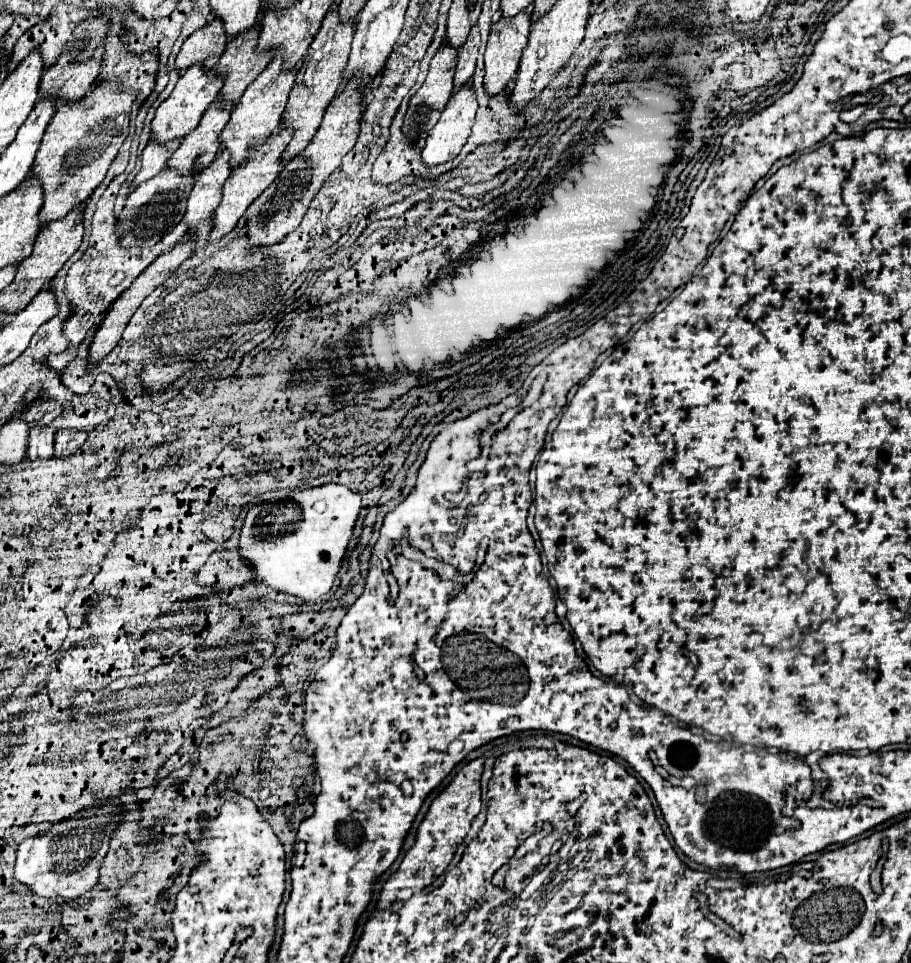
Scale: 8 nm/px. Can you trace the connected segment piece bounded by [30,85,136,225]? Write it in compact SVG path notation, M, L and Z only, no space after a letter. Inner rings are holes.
M94 85L80 101L62 105L48 125L30 173L42 185L44 205L38 213L40 225L66 217L72 209L88 201L92 191L102 183L106 171L128 135L128 113L136 91L110 91Z

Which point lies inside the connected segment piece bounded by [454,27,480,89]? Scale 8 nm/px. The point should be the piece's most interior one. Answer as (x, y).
(468, 52)

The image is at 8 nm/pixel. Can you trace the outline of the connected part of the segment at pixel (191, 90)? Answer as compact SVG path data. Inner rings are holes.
M192 65L190 69L186 69L178 79L170 97L164 99L156 109L156 115L152 119L152 131L150 131L152 139L160 141L162 145L172 139L182 139L184 135L188 135L198 125L206 107L216 99L220 87L222 87L222 81L220 77L216 77L214 71L204 71L200 65Z

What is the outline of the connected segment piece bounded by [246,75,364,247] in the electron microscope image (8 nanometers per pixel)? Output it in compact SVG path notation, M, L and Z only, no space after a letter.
M356 75L348 85L340 89L340 93L332 99L328 105L322 125L310 145L292 161L286 163L284 171L278 173L274 183L248 207L246 211L246 237L250 241L250 247L270 247L282 241L290 231L294 231L302 217L308 211L310 201L316 197L324 181L330 177L330 173L340 165L342 157L354 147L358 131L360 131L360 103L362 97L358 89L360 77Z

